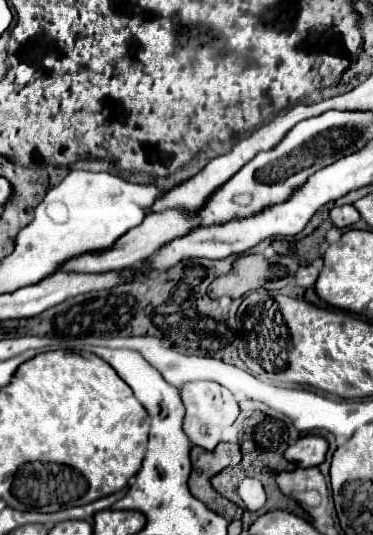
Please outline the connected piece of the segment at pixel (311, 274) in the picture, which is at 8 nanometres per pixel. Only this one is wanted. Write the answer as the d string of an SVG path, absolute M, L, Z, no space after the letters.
M302 266L302 268L296 272L296 280L298 280L298 284L304 286L304 288L314 286L314 282L318 280L318 270L316 270L316 266Z

